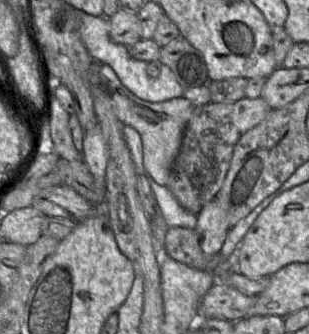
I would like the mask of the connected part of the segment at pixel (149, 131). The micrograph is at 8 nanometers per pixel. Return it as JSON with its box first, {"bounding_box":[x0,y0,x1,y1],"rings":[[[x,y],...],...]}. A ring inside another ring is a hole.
{"bounding_box":[87,61,195,186],"rings":[[[94,61],[89,68],[87,82],[89,88],[91,85],[96,85],[104,92],[111,101],[116,116],[124,125],[138,131],[142,140],[146,175],[151,176],[159,185],[166,186],[172,165],[181,148],[185,127],[195,106],[184,97],[163,102],[145,101],[128,90],[109,65],[98,61]]]}

